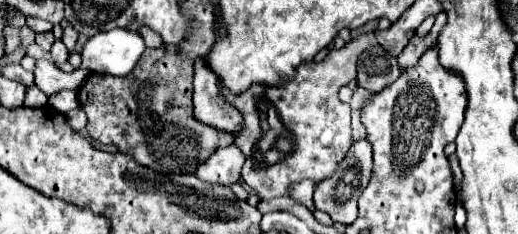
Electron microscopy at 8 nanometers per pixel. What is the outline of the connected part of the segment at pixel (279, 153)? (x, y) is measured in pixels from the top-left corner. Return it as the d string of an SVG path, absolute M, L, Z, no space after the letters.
M362 33L360 37L350 39L342 49L330 49L330 53L320 63L316 61L302 63L298 67L296 79L280 87L250 87L250 91L242 95L230 95L230 91L224 91L224 87L220 85L220 91L226 97L226 101L238 107L238 111L244 117L244 129L236 135L234 143L246 155L246 163L242 167L242 181L260 199L286 197L288 187L294 183L294 179L312 179L314 183L320 183L336 173L338 165L344 161L348 149L352 147L350 105L338 99L338 91L356 77L358 55L372 45L378 45L374 33Z

